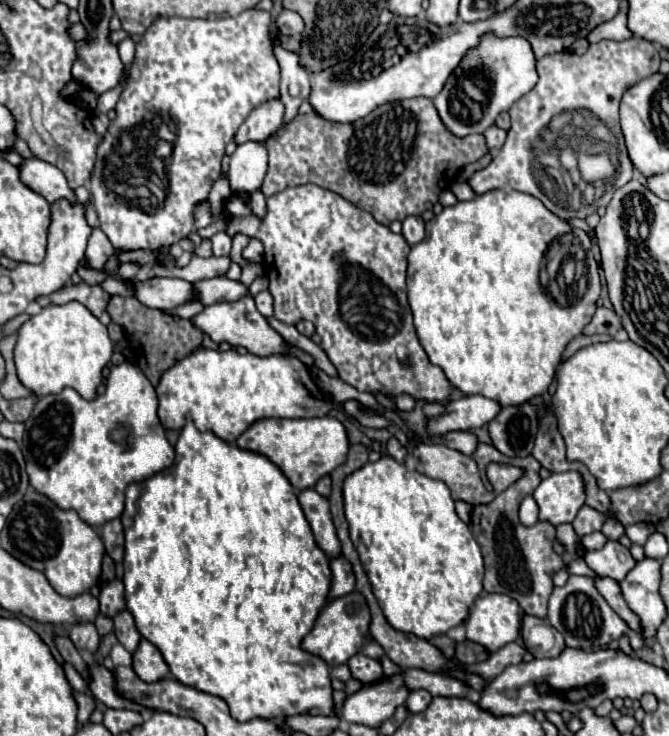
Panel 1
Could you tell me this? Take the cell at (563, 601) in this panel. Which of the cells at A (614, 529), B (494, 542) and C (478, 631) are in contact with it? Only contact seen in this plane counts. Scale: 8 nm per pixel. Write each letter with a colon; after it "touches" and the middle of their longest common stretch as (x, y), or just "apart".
A: apart
B: touches (548, 603)
C: apart

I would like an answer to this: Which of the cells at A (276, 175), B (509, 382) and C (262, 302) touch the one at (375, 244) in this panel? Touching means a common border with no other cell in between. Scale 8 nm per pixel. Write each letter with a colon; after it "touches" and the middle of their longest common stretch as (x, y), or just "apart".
A: touches (335, 193)
B: touches (414, 325)
C: touches (273, 302)

